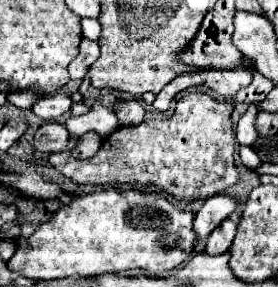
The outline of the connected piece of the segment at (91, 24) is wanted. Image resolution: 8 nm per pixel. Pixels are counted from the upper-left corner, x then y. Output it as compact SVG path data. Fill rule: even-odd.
M82 19L82 31L86 31L86 37L98 39L100 37L100 23L96 19Z

